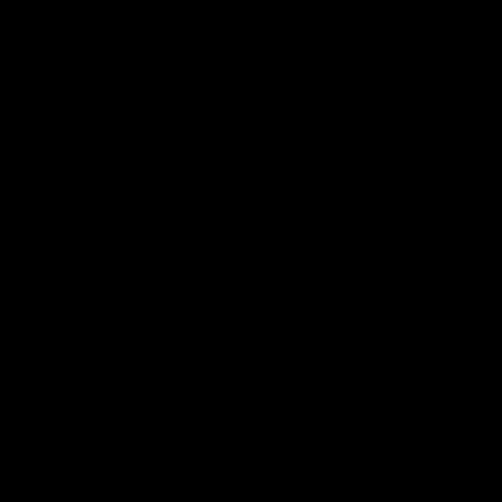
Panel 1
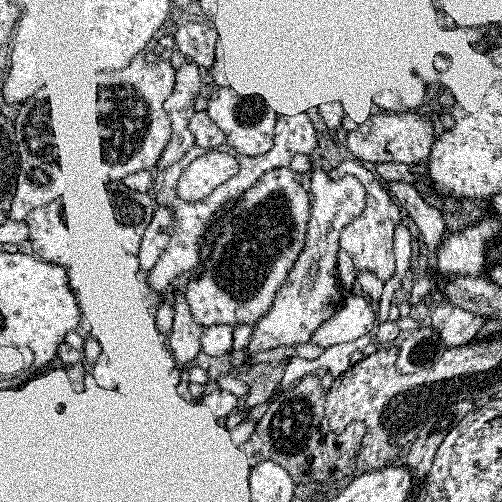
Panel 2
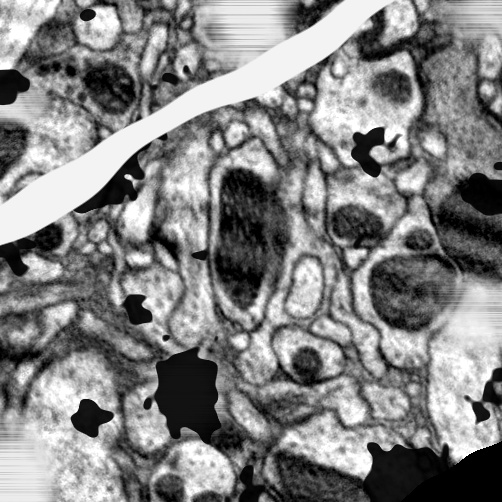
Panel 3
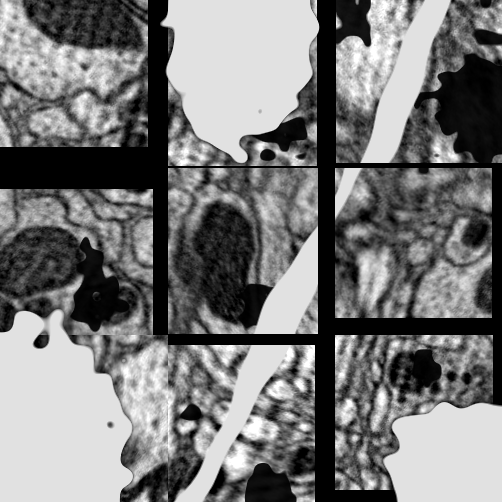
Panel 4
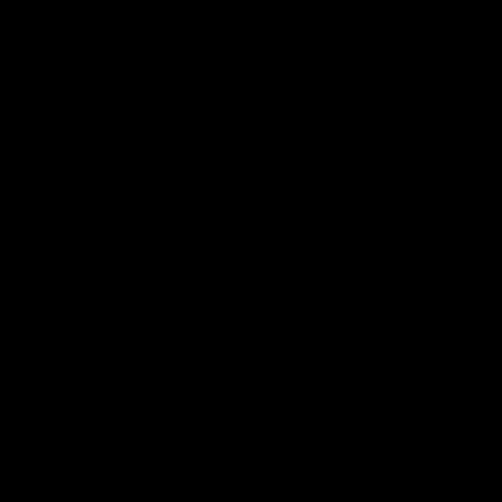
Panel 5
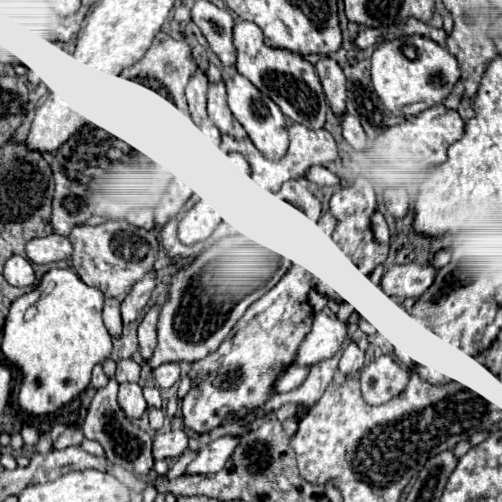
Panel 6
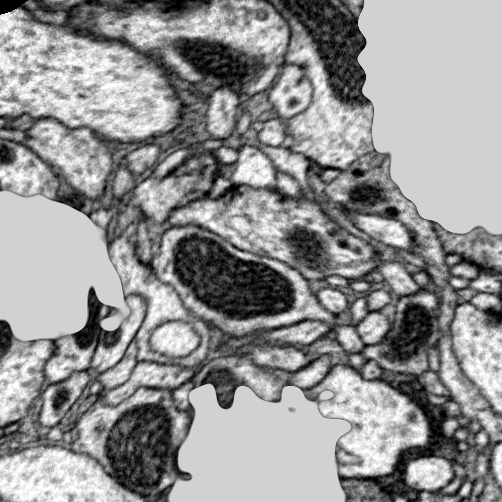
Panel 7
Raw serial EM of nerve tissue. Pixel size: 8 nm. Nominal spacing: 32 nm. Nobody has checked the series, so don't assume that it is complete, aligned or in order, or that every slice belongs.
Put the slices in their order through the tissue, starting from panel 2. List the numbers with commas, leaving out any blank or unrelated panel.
2, 3, 4, 6, 7

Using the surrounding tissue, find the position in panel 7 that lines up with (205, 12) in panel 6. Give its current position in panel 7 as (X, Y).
(50, 413)

